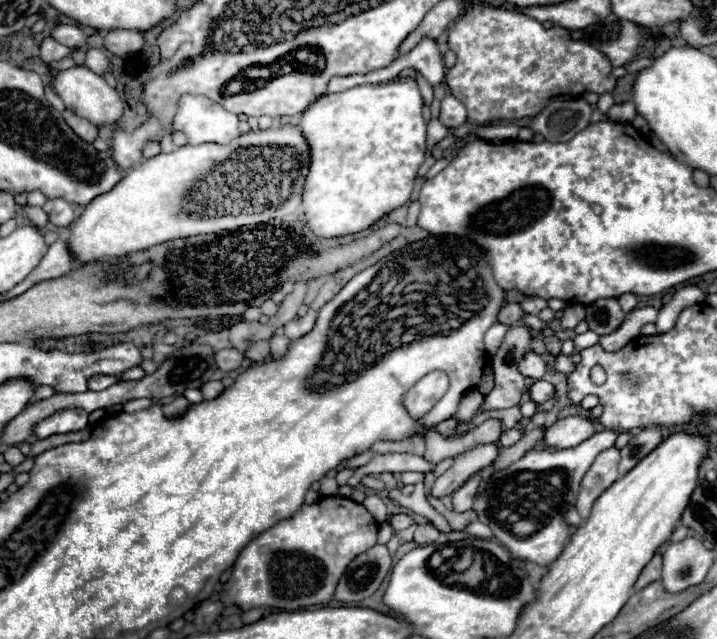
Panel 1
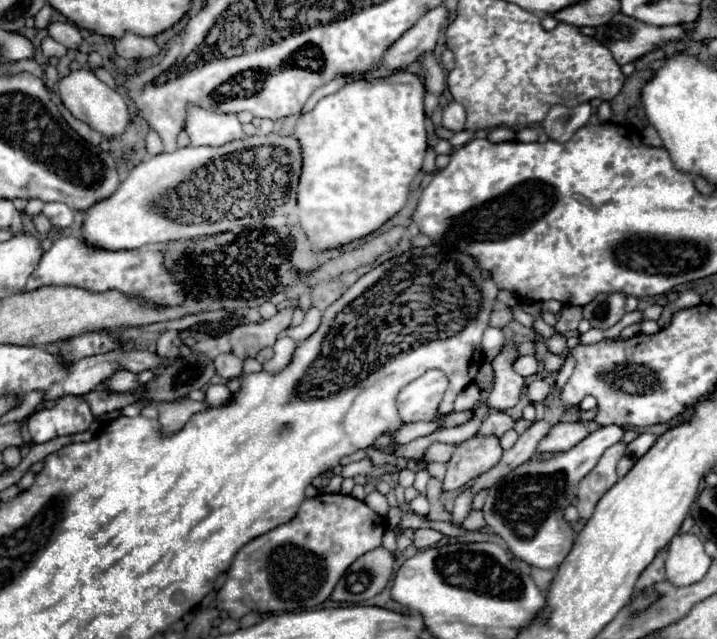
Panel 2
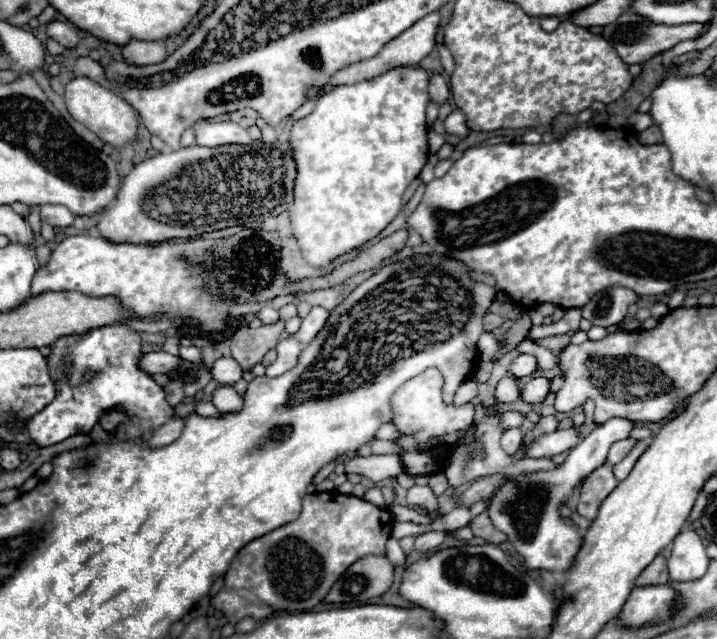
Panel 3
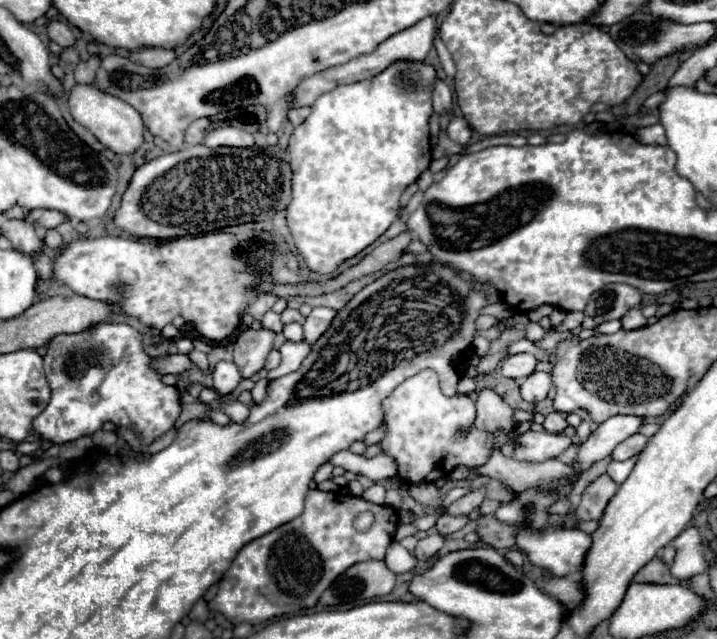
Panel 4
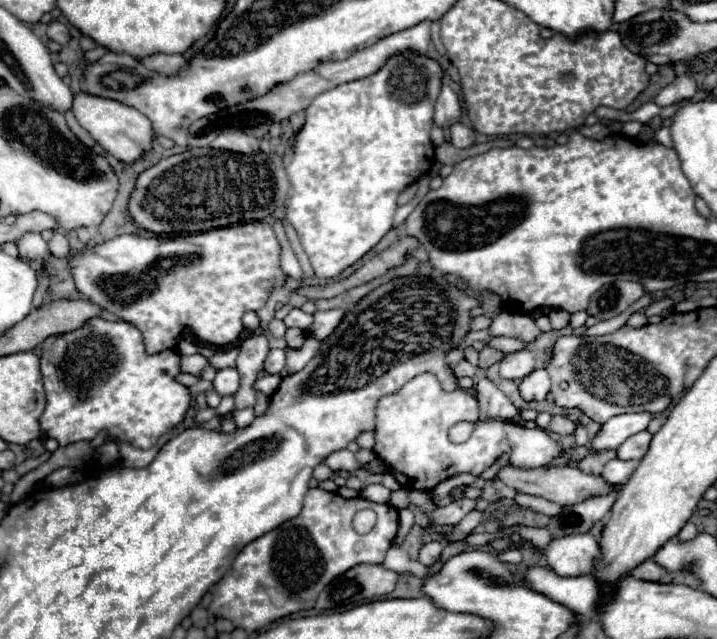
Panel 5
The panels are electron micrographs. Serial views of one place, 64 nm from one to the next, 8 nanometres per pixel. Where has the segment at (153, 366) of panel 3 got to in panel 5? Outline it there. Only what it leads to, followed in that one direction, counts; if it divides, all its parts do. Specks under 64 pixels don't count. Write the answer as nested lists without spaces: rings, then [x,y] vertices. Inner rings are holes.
[[[196,354],[196,356],[182,356],[182,372],[194,374],[194,376],[202,376],[208,364],[210,364],[208,358],[204,358],[202,354]]]

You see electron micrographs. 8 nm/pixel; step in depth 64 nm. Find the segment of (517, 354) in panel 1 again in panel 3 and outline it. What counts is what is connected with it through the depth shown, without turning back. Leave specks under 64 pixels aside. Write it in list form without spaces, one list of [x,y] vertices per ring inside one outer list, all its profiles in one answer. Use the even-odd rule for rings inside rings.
[[[506,376],[506,378],[502,378],[502,380],[498,382],[498,386],[496,386],[496,402],[498,402],[498,404],[502,404],[502,402],[512,402],[512,400],[516,400],[518,396],[520,396],[520,390],[518,390],[516,378]]]

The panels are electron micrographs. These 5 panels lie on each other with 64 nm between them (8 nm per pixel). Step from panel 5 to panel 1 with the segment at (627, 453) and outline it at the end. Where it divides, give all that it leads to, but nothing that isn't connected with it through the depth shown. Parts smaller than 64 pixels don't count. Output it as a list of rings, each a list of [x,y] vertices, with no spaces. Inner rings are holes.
[[[612,446],[598,454],[594,464],[582,478],[578,502],[576,502],[576,508],[578,508],[578,514],[582,516],[582,520],[586,520],[590,516],[596,498],[618,480],[618,462],[620,462],[620,450],[616,446]]]

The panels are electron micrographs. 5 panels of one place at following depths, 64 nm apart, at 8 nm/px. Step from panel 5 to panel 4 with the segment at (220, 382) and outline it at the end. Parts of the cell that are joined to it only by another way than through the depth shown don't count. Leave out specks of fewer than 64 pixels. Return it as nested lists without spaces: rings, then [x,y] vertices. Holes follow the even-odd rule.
[[[220,362],[216,364],[216,368],[212,370],[212,378],[214,378],[214,388],[220,396],[230,394],[242,380],[238,368],[234,362]]]

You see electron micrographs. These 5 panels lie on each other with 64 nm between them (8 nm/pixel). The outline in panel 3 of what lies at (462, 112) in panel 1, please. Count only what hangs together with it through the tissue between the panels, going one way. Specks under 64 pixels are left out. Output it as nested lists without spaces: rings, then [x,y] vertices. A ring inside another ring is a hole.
[[[460,110],[452,112],[444,120],[444,128],[446,128],[446,134],[450,134],[450,136],[458,136],[458,138],[466,138],[468,136],[468,126],[466,126],[464,114]]]

